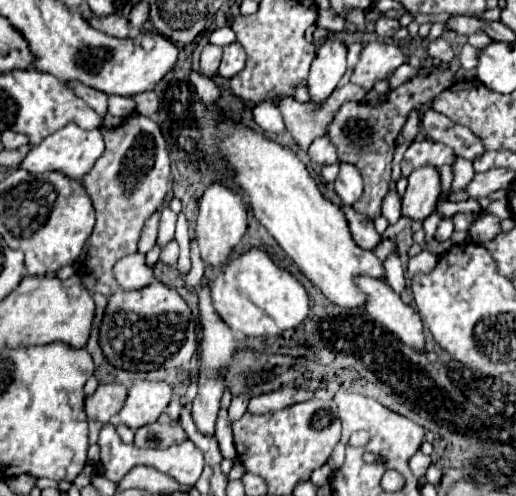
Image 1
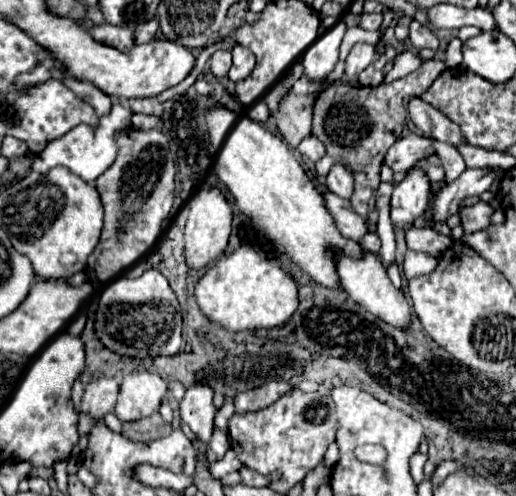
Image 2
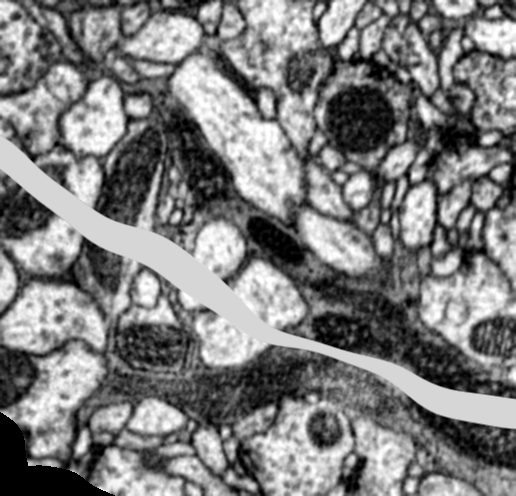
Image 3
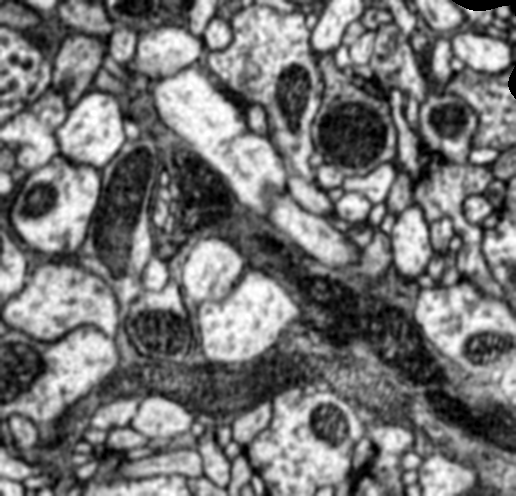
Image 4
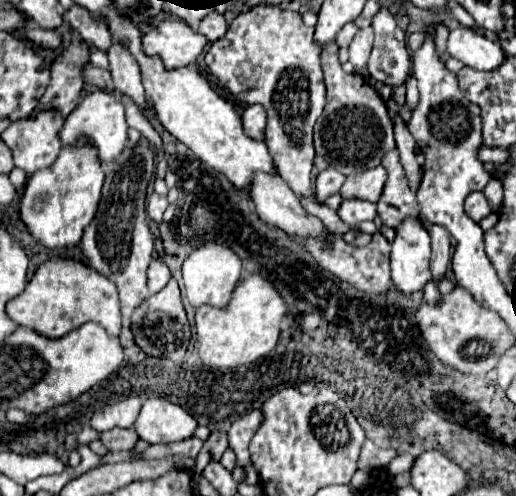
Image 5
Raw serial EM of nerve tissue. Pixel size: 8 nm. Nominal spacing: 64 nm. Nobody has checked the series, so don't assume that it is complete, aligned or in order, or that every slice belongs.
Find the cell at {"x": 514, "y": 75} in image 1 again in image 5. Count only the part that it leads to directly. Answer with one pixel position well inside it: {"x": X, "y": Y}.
{"x": 483, "y": 55}

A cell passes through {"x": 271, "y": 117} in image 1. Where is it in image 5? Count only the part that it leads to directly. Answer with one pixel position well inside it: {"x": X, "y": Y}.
{"x": 254, "y": 120}

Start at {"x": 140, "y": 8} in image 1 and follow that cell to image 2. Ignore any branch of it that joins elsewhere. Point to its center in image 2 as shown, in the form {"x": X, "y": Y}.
{"x": 145, "y": 34}

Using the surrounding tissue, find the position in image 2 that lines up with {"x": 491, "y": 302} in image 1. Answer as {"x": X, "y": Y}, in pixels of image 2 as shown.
{"x": 487, "y": 299}

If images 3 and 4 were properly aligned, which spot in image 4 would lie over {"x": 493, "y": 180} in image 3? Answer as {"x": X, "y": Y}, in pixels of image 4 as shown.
{"x": 484, "y": 199}

